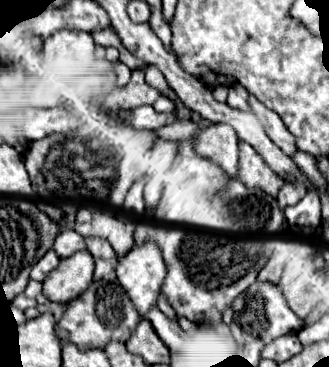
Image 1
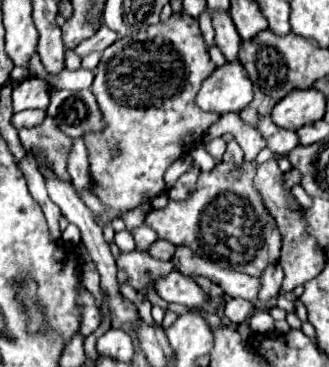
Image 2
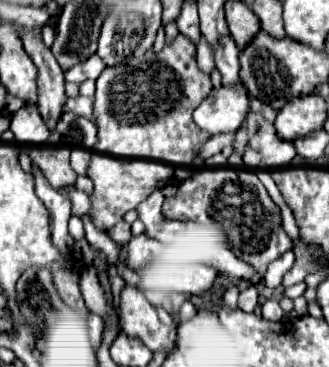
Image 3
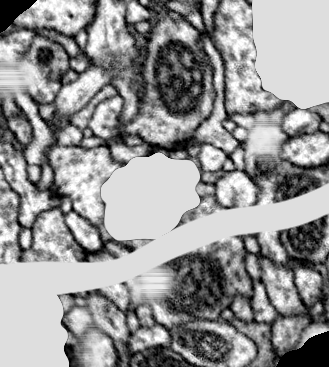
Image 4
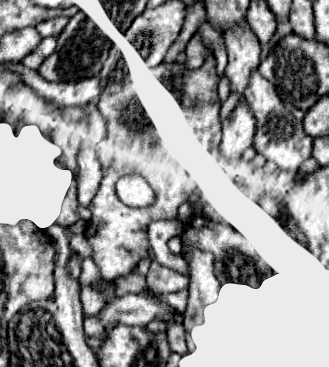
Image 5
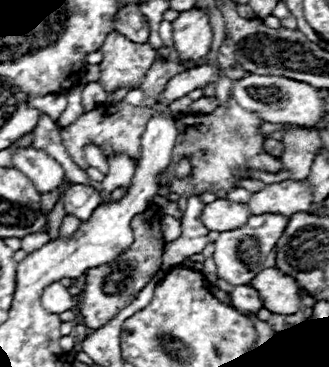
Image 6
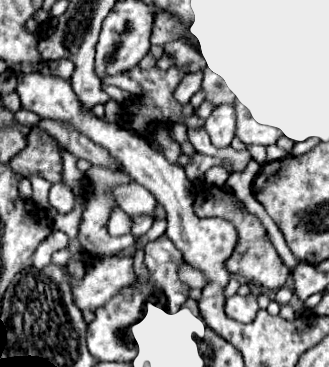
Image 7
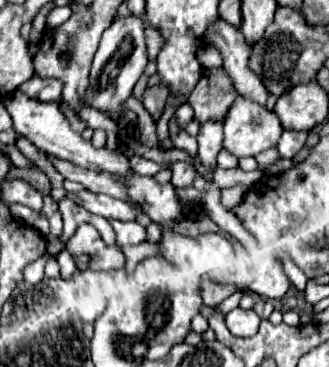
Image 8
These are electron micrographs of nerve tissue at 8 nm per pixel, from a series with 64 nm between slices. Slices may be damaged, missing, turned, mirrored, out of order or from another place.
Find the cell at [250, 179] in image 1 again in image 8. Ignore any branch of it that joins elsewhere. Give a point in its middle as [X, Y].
[36, 176]

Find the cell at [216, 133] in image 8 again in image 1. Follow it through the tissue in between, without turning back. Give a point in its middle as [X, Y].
[140, 269]

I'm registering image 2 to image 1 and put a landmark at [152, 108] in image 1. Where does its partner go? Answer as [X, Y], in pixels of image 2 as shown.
[135, 246]

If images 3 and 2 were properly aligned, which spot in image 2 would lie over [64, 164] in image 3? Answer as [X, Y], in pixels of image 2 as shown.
[57, 165]

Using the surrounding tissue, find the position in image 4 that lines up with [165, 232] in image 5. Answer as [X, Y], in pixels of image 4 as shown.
[128, 153]

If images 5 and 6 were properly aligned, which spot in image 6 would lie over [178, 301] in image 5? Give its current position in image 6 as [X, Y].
[71, 221]

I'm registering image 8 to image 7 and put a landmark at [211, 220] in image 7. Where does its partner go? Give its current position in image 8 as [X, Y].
[202, 236]

